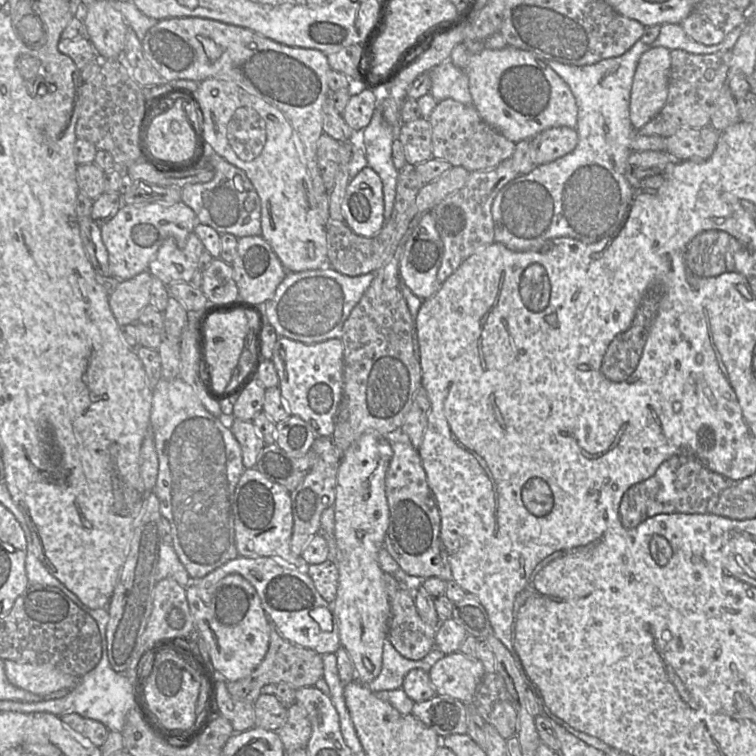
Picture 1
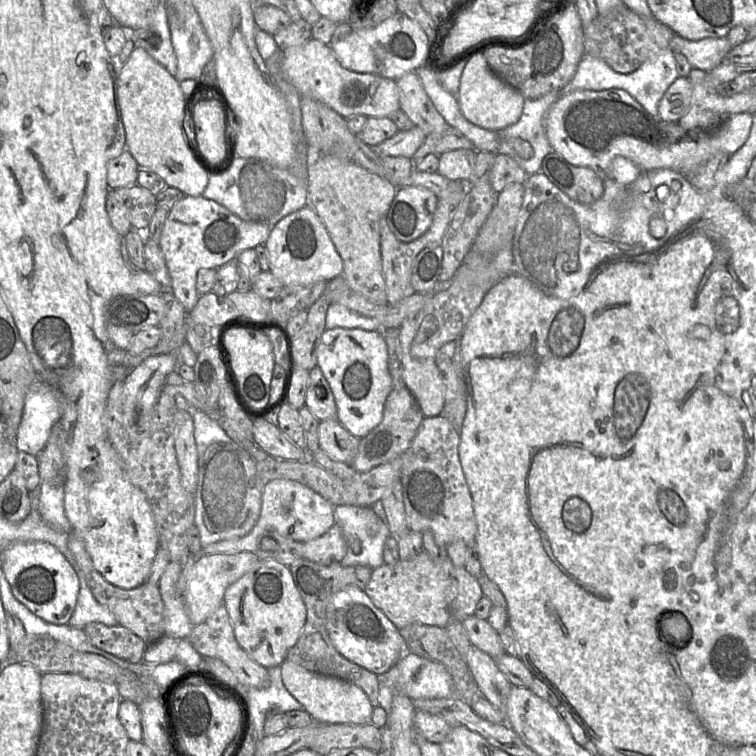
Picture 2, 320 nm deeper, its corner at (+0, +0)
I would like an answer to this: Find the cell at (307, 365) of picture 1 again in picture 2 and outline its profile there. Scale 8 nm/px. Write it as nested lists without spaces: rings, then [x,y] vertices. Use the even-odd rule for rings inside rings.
[[[359,328],[325,330],[317,347],[317,367],[329,383],[336,403],[336,419],[351,434],[362,438],[383,419],[385,401],[392,389],[388,348],[381,331]]]

